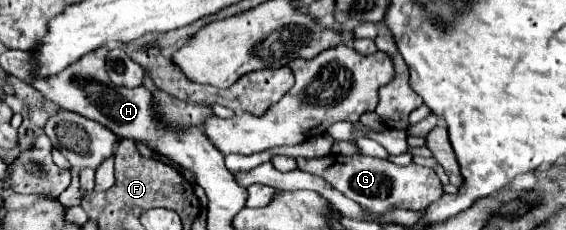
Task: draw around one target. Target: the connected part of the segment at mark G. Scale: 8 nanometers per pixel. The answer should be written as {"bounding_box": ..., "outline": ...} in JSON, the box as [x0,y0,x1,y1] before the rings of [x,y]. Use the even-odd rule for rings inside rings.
{"bounding_box":[296,155,444,213],"outline":[[[326,155],[320,159],[296,159],[298,169],[314,173],[322,179],[326,179],[334,189],[344,193],[346,197],[360,203],[364,209],[370,209],[370,213],[388,213],[394,207],[400,209],[426,209],[434,201],[438,201],[444,195],[442,183],[434,169],[420,167],[420,165],[394,165],[386,159],[378,157],[342,157],[342,155]]]}

